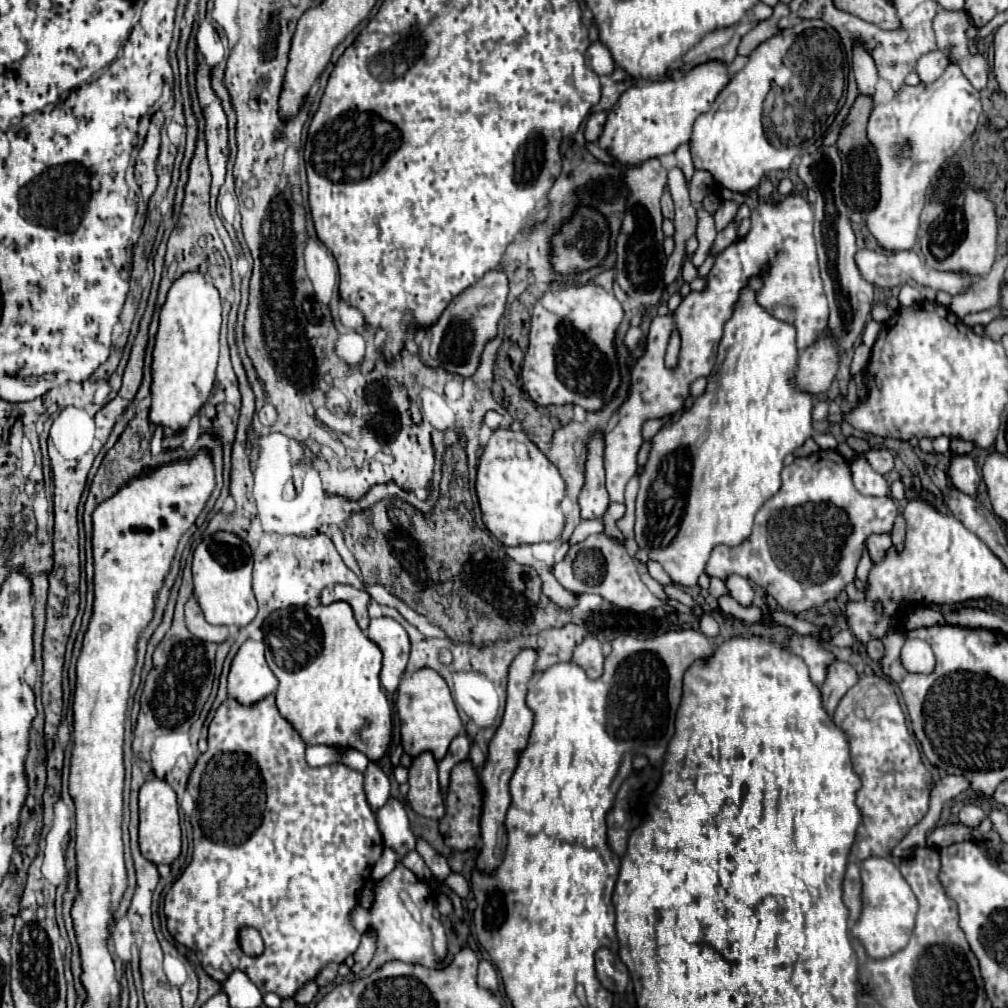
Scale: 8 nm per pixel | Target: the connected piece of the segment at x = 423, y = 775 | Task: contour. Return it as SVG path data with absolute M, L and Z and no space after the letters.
M429 752L419 754L409 768L409 804L421 816L445 816L445 802L437 780L437 762Z

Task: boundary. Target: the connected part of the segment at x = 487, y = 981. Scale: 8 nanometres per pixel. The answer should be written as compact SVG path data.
M481 960L481 962L479 962L477 982L479 982L479 986L483 986L483 988L487 988L487 990L491 990L491 992L497 990L499 978L497 978L497 972L495 972L495 968L493 968L491 962L487 962L487 960Z

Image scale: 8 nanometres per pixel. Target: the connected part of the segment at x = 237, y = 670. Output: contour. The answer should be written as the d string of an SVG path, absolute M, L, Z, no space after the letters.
M247 640L233 658L229 672L229 696L245 706L277 690L277 678L265 662L265 644Z

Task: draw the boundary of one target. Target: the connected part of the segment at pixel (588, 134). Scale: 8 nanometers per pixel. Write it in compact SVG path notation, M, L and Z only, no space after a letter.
M595 112L595 114L589 116L589 120L585 124L585 138L587 138L587 142L597 142L597 138L603 132L605 120L607 120L607 112Z

